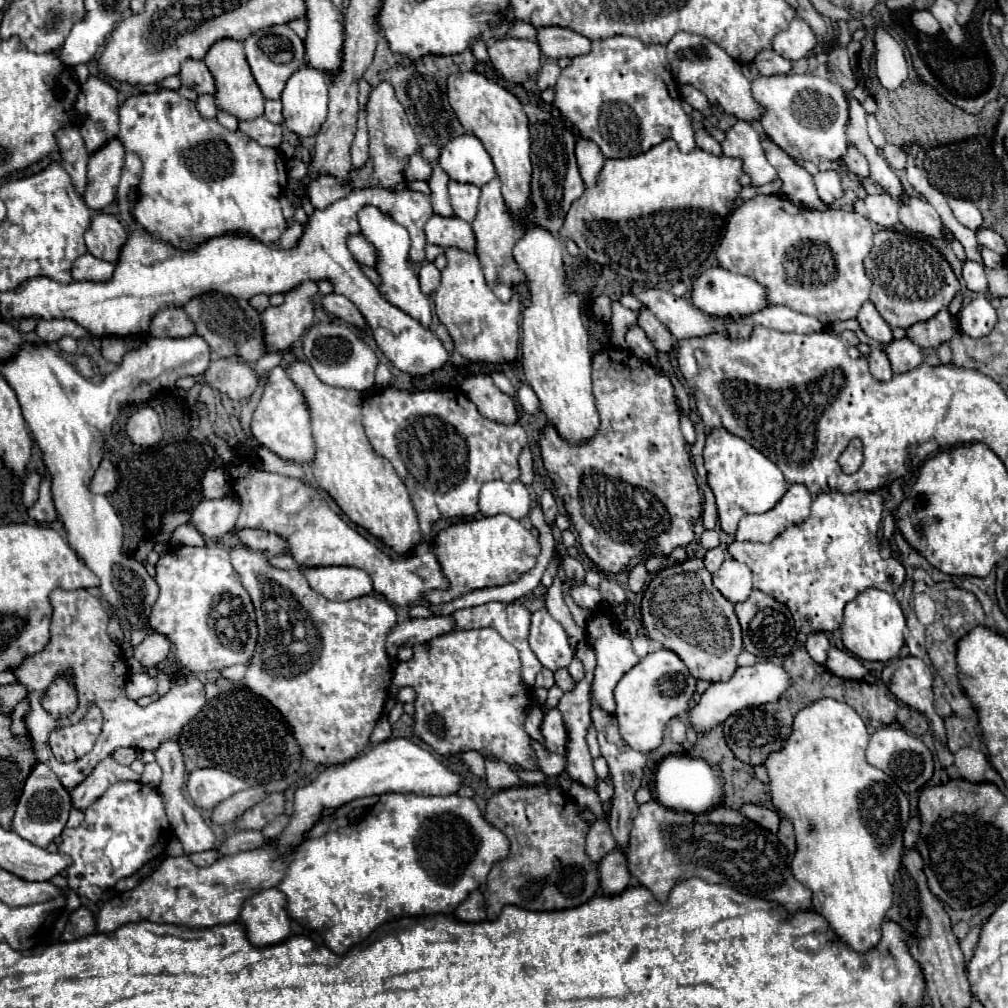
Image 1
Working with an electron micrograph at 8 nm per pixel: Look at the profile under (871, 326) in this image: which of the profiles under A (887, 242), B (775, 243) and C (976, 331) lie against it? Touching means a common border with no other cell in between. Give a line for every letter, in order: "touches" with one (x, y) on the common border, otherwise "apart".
A: touches (880, 314)
B: touches (859, 307)
C: apart

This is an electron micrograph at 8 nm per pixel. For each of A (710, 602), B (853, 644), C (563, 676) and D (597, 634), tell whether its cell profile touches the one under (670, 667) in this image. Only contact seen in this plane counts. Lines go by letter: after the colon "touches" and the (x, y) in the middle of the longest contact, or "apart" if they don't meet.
A: touches (681, 660)
B: apart
C: apart
D: touches (619, 681)

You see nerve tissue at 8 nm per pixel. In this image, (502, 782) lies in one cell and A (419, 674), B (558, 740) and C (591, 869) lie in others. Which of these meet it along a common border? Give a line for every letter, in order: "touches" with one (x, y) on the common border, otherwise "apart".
A: touches (503, 762)
B: apart
C: touches (510, 788)

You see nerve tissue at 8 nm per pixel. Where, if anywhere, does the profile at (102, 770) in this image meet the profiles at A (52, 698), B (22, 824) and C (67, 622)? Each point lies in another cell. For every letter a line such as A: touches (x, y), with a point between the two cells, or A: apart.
A: apart
B: touches (70, 799)
C: touches (90, 772)

